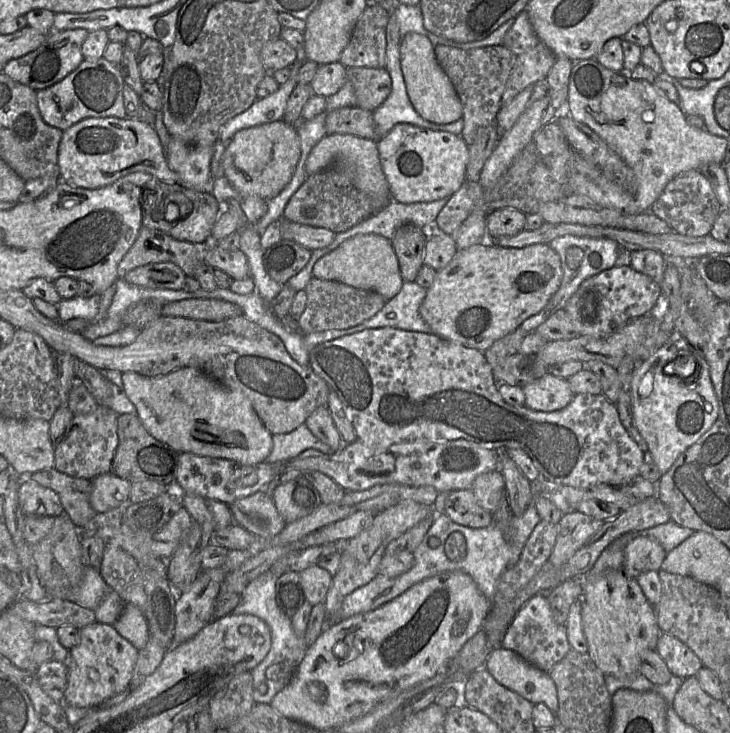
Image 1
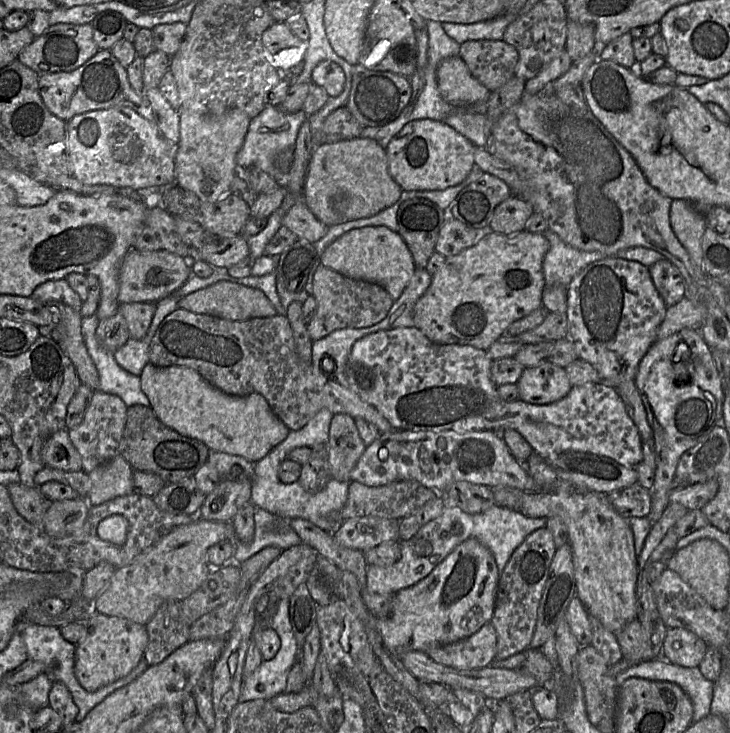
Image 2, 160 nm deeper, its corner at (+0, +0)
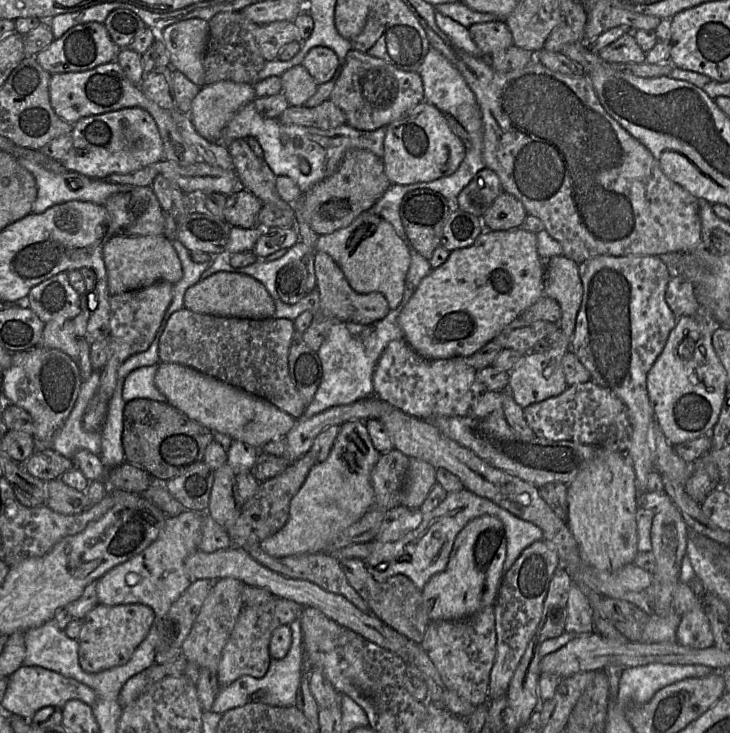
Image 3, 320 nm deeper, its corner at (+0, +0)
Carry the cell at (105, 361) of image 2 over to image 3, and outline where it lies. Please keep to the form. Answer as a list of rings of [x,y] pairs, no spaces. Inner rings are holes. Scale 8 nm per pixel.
[[[158,364],[145,366],[132,371],[123,383],[122,399],[125,403],[134,399],[146,398],[166,402],[166,397],[155,385],[155,375]]]

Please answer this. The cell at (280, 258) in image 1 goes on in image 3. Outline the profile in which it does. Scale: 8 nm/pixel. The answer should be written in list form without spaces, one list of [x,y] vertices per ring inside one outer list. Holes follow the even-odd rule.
[[[304,260],[291,262],[277,274],[276,287],[280,299],[286,304],[295,304],[306,295],[308,269]]]

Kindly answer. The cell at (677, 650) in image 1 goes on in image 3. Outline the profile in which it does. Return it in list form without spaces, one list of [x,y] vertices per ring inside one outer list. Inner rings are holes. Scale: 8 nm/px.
[[[702,602],[682,616],[675,641],[695,649],[713,646],[714,637]]]

